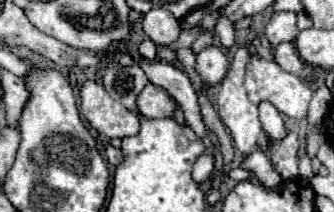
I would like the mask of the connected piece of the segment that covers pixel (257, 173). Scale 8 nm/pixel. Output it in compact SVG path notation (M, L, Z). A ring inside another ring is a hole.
M262 144L262 148L258 148L258 150L254 150L250 156L246 156L242 168L248 170L266 190L270 190L270 192L280 192L282 186L284 186L284 178L276 172L276 168L272 166L272 162L270 162L270 158L266 156L264 148L266 148L266 146Z

